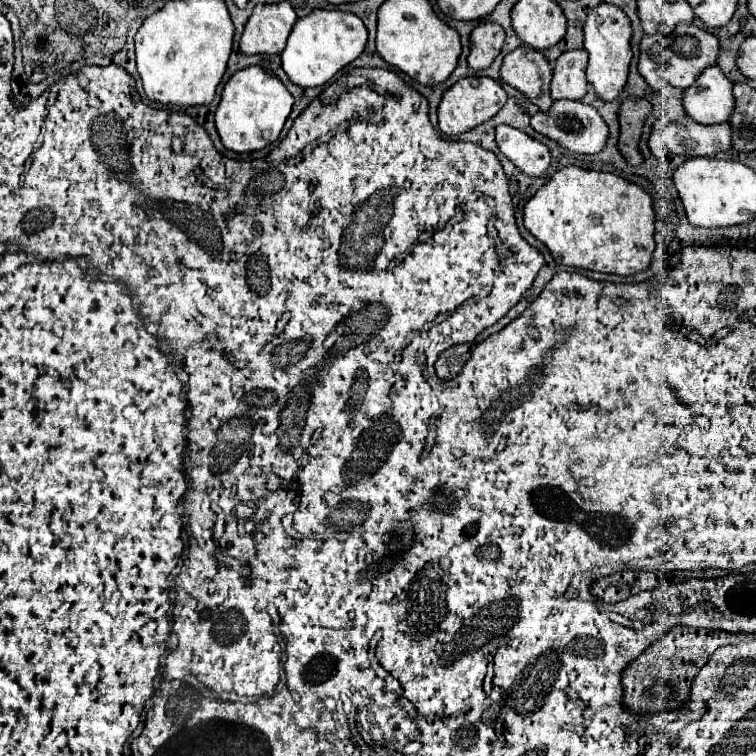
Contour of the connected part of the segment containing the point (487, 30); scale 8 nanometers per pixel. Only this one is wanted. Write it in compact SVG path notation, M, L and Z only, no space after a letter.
M491 21L477 25L469 39L469 57L467 57L469 67L475 71L487 69L499 55L503 41L505 41L505 31L501 25Z

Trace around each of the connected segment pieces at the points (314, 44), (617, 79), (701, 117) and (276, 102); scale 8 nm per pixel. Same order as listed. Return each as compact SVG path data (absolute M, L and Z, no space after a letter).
M315 9L307 17L299 19L289 35L289 43L281 53L283 69L287 77L299 87L319 87L325 85L337 71L355 61L367 45L367 29L363 21L345 11Z
M595 5L591 13L587 13L585 25L585 49L589 53L589 65L587 65L587 81L595 89L595 93L605 99L613 101L621 89L625 87L629 63L631 63L631 23L627 21L627 15L621 9L615 9L615 5Z
M717 65L703 69L695 79L695 85L683 91L685 113L703 125L729 121L735 107L731 87L733 83L723 77L723 71L719 71Z
M253 65L237 71L221 93L221 103L215 111L215 125L221 143L237 153L257 151L277 141L293 107L293 95L279 81L279 77L265 67Z

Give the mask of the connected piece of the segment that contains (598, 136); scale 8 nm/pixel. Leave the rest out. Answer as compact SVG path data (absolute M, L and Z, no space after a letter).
M567 99L553 101L549 111L537 111L531 117L531 127L537 133L547 135L549 139L557 141L561 147L565 147L573 153L599 153L609 135L609 127L601 119L597 109L593 109L591 105L585 105L583 101L567 101Z

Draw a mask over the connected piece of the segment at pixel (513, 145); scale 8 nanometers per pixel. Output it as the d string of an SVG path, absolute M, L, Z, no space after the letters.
M499 125L495 129L495 141L501 153L523 173L531 177L541 177L547 173L551 163L549 149L543 143L531 139L527 133L509 125Z

